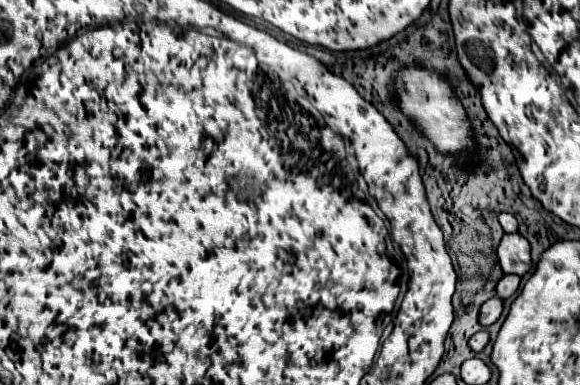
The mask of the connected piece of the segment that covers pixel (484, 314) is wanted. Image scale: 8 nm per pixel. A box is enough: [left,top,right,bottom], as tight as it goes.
[480,296,504,326]

